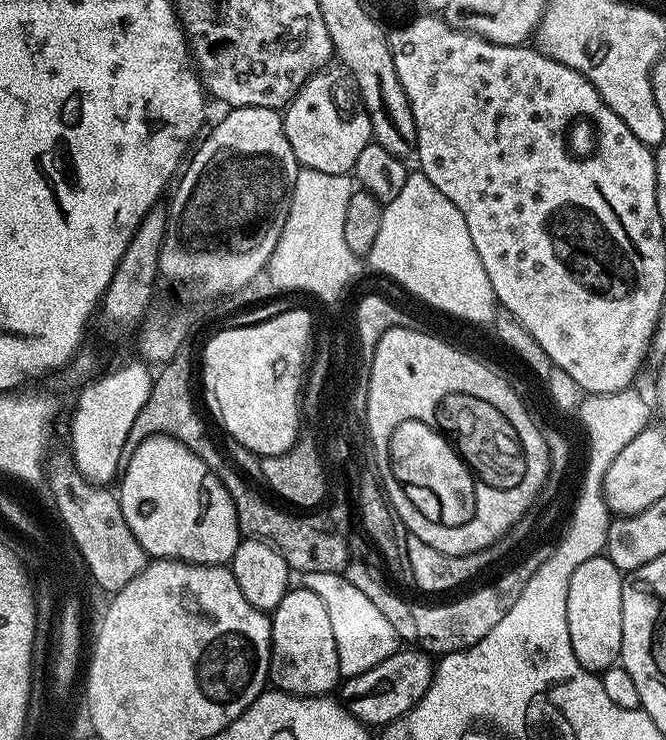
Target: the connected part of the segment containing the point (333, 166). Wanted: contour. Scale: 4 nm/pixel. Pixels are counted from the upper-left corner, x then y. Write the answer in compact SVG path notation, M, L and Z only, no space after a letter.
M318 74L309 75L300 92L282 112L282 125L300 168L322 170L322 174L347 176L358 162L358 154L373 143L372 123L365 108L361 112L336 112L324 100L324 80Z

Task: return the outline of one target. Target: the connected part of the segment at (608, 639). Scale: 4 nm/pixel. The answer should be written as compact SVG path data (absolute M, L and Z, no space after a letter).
M604 554L582 562L582 566L578 566L570 578L566 598L566 622L570 626L570 646L574 650L574 658L578 658L578 662L587 672L602 674L619 661L622 650L623 585L624 576L614 566L614 562L610 562Z

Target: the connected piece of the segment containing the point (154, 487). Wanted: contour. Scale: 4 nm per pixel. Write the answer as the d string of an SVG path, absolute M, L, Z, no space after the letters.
M153 434L139 441L133 448L136 449L133 450L132 457L131 452L127 457L118 480L118 507L126 518L126 526L130 526L145 553L152 558L187 560L192 564L227 565L234 550L240 545L242 533L234 502L224 483L208 467L207 462L177 440L175 435Z

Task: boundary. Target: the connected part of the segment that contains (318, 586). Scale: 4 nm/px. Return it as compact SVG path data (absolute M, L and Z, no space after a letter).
M339 571L292 572L290 584L292 588L305 588L322 598L326 615L330 618L330 627L334 630L334 646L338 650L341 677L362 674L398 651L394 626L390 626L390 621L378 611L374 602L370 602L370 598L366 598L366 594L350 586L350 582Z

